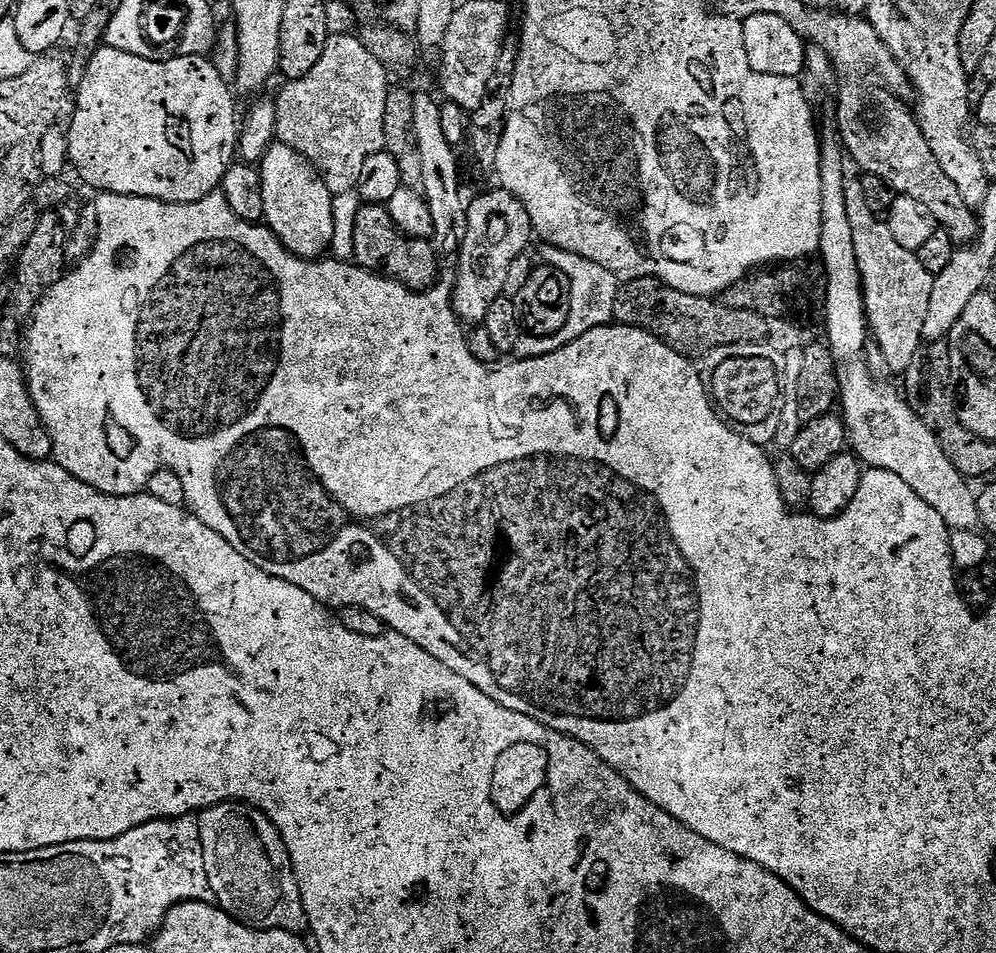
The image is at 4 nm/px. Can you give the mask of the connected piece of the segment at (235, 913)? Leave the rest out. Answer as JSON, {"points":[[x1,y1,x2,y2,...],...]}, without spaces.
{"points":[[229,802,204,809,199,813,198,819,202,858,206,862,206,874,210,878,212,895,218,907,250,928,280,928,284,932,303,933,308,928,308,916,304,912,298,878,292,869,292,859,286,850,286,842,271,818,251,804]]}

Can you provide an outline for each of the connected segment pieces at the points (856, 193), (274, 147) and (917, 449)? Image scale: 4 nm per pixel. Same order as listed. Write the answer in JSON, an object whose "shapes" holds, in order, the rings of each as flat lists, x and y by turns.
{"shapes":[[[848,178,845,196,846,214,854,232,854,251,861,272,867,327,871,339,876,339,875,345,884,355,885,365,889,369,892,367,896,374,903,374,922,346,926,310,930,307,930,292,934,290,936,277,918,262,914,252,906,250,906,246,898,246,887,223,866,206,862,179]],[[273,142,266,154,258,162,262,174,262,198,266,201,266,214,263,223,280,239,287,252,293,252,303,260,319,260,332,247,336,226,336,204,334,193,320,177,320,172,298,150,279,142]],[[856,362,849,368,852,369,849,370,848,376,846,372,846,379,840,386,838,404,841,409,844,407,842,419,844,427,848,429,851,451,859,456,868,468,881,468,890,474,898,474,898,478,902,478,902,482,906,482,906,486,910,486,910,490,914,490,914,494,918,494,918,498,922,498,922,502,934,506,934,510,938,510,938,514,942,514,949,529,975,529,980,523,976,505,977,493,974,488,972,492,971,486,968,485,971,483,958,471,954,462,950,462,950,458,946,458,946,450,942,450,935,434,921,422,919,414,914,411,907,399,897,389,896,393,890,385,883,384,882,381,872,377,874,372,871,367]]]}

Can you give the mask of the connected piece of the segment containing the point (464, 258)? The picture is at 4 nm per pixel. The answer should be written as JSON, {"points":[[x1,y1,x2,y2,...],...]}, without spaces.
{"points":[[503,190,495,191,482,193,473,204,471,201,467,205,468,223,463,229,462,239,458,245,460,269,456,272,456,280,454,279,452,308,457,317,468,326,483,325,484,319,490,312,490,306,504,295,506,274,510,274,510,266,514,266,514,262,522,253,529,251,530,245,528,243,534,240,532,219,526,206,522,206,522,202,514,194]]}

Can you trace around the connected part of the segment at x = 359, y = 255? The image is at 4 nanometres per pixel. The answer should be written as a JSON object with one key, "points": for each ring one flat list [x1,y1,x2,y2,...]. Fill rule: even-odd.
{"points":[[364,204,357,207,354,222,354,260,367,272,397,280,411,292,426,292,437,283,440,264,436,261,433,245,426,240,410,238,396,225,394,218,382,204]]}

